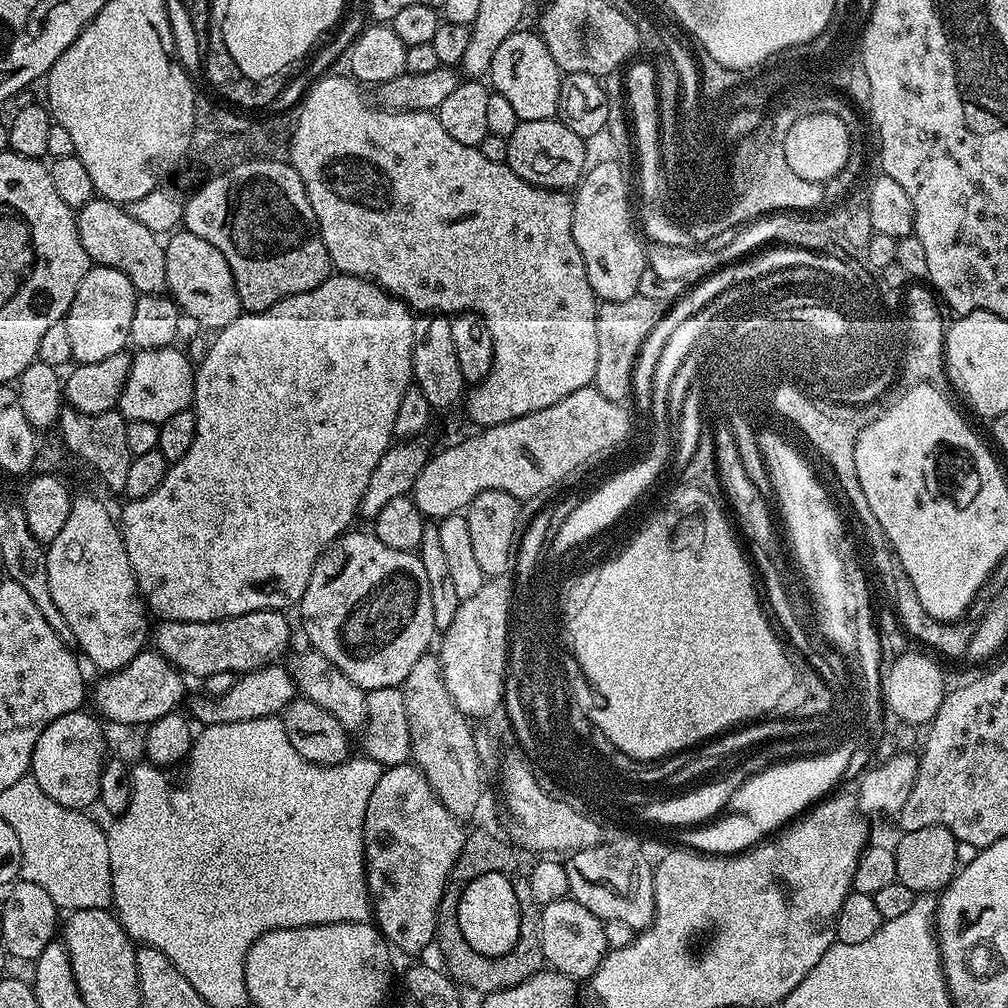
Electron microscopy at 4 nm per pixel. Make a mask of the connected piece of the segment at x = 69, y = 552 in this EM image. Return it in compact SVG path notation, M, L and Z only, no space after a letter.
M84 494L82 496L75 495L72 499L71 512L66 523L62 526L62 531L54 538L46 548L47 554L47 573L49 575L49 585L51 598L57 603L58 610L65 615L66 622L70 625L70 630L73 631L76 643L75 645L79 648L79 651L90 658L94 662L97 671L107 674L109 672L118 672L126 665L129 664L140 651L143 651L145 647L146 632L150 630L150 624L148 628L148 614L146 606L143 602L143 597L140 595L139 588L137 586L136 576L133 573L133 567L130 566L129 555L126 554L125 542L123 533L119 527L115 524L114 516L112 516L109 510L96 498Z

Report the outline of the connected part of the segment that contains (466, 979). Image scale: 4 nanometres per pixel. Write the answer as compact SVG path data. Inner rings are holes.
M448 920L448 924L444 924L444 928L436 928L436 932L436 944L440 946L446 962L444 966L450 978L459 985L466 984L480 991L480 994L497 992L500 989L521 984L534 973L541 971L546 962L542 944L536 944L536 936L528 936L528 952L515 952L511 949L506 955L494 957L479 954L466 942L466 938L462 937L462 934L454 934L452 920Z

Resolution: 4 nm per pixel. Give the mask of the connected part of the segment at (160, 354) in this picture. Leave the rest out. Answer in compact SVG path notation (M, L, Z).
M173 346L171 348L145 348L143 350L137 351L135 355L132 356L132 365L130 366L130 378L126 378L126 386L122 390L120 395L120 402L118 405L118 410L124 415L124 419L137 420L138 422L154 422L155 424L161 424L166 422L166 418L171 418L173 414L178 414L178 410L186 410L192 404L192 395L196 389L196 370L193 361L190 359L189 353L182 350L179 352L179 347Z

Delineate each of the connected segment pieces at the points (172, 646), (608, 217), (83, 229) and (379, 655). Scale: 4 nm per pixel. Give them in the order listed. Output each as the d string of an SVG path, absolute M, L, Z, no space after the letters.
M258 610L241 616L228 616L225 620L210 622L178 622L160 620L155 625L155 651L180 669L185 677L220 676L223 672L243 674L277 663L288 648L292 628L283 611Z
M605 162L589 167L576 184L572 196L572 229L582 262L586 262L590 286L597 297L605 301L625 300L637 295L646 267L644 248L640 245L641 237L634 227L634 221L625 212L623 181L620 181L620 174L612 164Z
M93 198L87 206L76 212L76 229L78 238L82 238L82 250L86 250L93 265L122 270L122 274L126 274L126 278L130 278L130 282L136 287L137 293L146 296L159 296L167 289L166 258L161 237L146 230L146 226L142 226L142 222L138 222L138 218L134 218L127 207L103 198Z
M349 530L344 535L338 537L327 550L316 560L314 570L310 574L310 582L306 586L306 594L301 598L298 605L300 611L300 620L304 623L304 632L308 635L308 640L313 649L321 652L350 682L354 682L359 688L370 693L379 688L400 688L403 685L406 674L410 674L410 669L414 667L414 662L422 658L431 648L432 635L437 635L438 629L434 622L434 605L430 602L430 578L426 578L426 569L422 567L419 555L415 551L394 550L394 546L386 546L377 536L373 536L371 531L356 532Z

